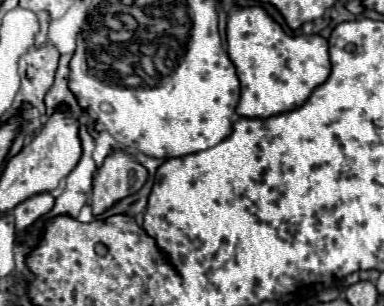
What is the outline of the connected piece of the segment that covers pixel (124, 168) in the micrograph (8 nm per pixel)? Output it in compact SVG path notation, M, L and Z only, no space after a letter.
M113 150L93 176L91 208L101 214L125 196L135 194L147 180L147 170L127 152Z

